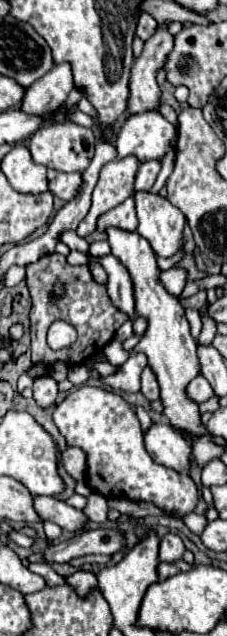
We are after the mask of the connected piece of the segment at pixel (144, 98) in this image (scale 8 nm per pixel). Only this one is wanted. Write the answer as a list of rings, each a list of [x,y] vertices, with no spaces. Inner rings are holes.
[[[161,24],[159,30],[145,42],[143,54],[135,60],[129,78],[127,114],[141,114],[159,108],[161,88],[155,82],[155,74],[165,66],[173,50],[173,36]]]

